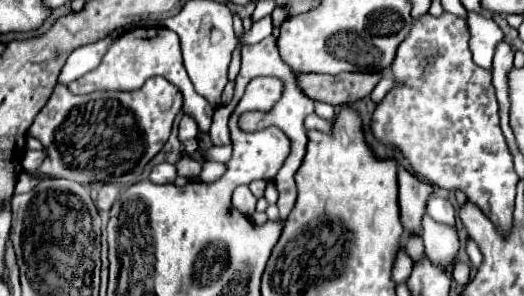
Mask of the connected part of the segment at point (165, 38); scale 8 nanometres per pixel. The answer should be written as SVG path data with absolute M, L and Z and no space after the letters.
M138 26L138 28L126 30L124 34L120 34L120 38L110 46L106 58L102 60L102 64L96 70L70 82L70 92L72 94L90 94L96 90L136 90L152 76L164 76L182 92L184 114L188 114L190 118L196 120L200 134L208 134L214 110L206 102L206 98L198 96L198 92L194 90L194 84L190 82L190 78L186 74L186 68L182 66L182 48L178 46L178 34L166 30L164 26Z

